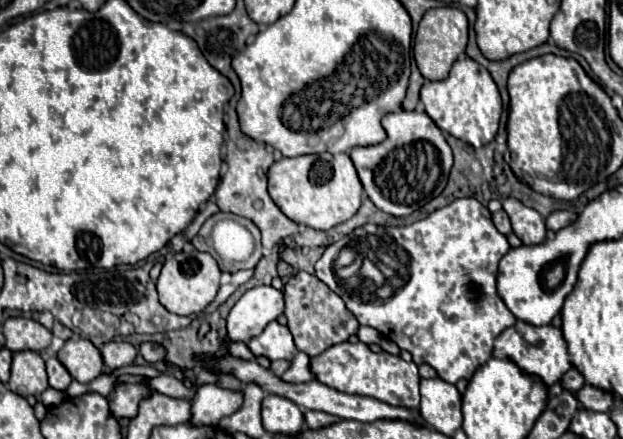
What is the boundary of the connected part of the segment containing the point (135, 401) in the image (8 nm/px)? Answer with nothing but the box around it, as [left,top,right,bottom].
[108,380,154,420]

